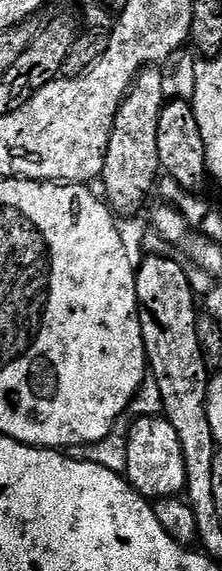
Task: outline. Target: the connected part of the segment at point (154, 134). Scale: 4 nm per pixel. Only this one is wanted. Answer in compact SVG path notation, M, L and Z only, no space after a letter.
M158 68L142 69L132 89L125 96L117 121L113 124L105 167L100 184L105 184L104 200L118 218L133 217L149 201L149 196L158 188L163 170L159 163L159 123L165 110L165 77Z

